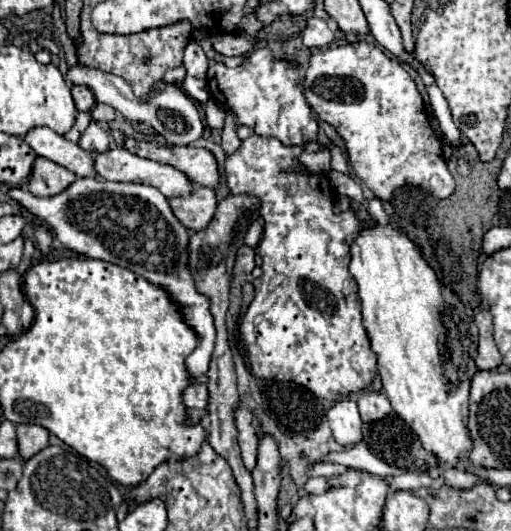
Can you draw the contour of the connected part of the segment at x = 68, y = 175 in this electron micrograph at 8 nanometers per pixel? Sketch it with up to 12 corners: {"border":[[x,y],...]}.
{"border":[[36,157],[24,189],[56,195],[76,175],[62,165]]}

